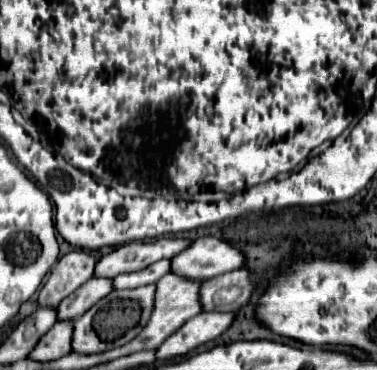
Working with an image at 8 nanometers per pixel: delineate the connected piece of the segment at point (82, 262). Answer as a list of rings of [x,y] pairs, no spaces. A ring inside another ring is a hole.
[[[74,250],[62,256],[50,272],[48,282],[42,286],[38,296],[38,308],[58,306],[76,288],[86,284],[94,274],[96,260],[84,250]]]

